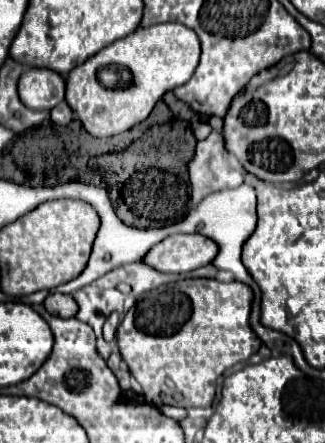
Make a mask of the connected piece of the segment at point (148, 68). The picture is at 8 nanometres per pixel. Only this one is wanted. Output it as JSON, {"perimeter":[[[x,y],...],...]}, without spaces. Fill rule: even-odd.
{"perimeter":[[[181,23],[139,27],[131,35],[101,49],[67,75],[65,101],[93,137],[113,137],[145,121],[165,91],[187,83],[199,63],[201,45],[197,35]],[[113,69],[113,89],[99,83],[97,71]]]}

